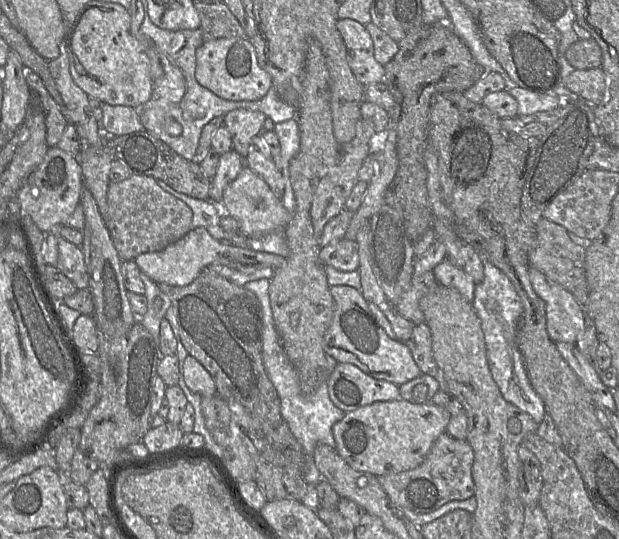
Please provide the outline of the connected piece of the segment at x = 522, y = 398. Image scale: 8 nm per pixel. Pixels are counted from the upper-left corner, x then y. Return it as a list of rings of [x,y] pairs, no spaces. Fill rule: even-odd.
[[[483,257],[483,268],[484,278],[475,287],[472,305],[481,321],[491,375],[503,398],[521,411],[528,413],[537,424],[540,424],[546,408],[530,383],[516,341],[517,325],[523,312],[522,303],[506,274],[486,257]]]

